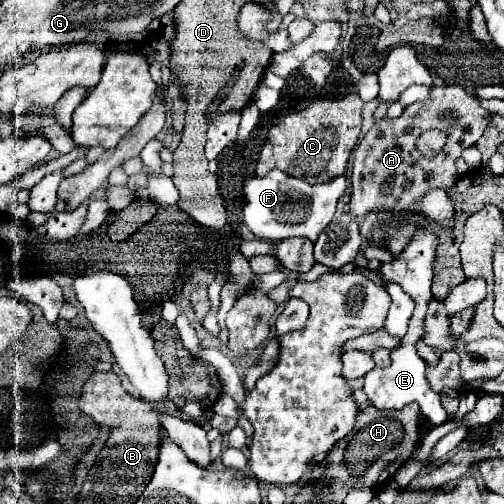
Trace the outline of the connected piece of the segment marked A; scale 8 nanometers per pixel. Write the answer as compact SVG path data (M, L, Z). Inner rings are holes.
M433 86L431 94L425 102L415 102L403 110L399 118L381 118L373 124L373 128L365 134L361 144L355 150L353 166L351 166L351 214L353 216L365 216L367 212L379 208L379 210L417 210L417 200L433 186L449 188L457 182L457 168L455 160L461 156L461 152L469 146L475 146L475 142L481 138L487 122L489 112L485 112L479 106L477 96L467 94L461 86ZM427 130L441 130L449 134L449 142L445 144L445 150L441 150L433 158L423 158L423 154L417 150L415 142L417 138Z

